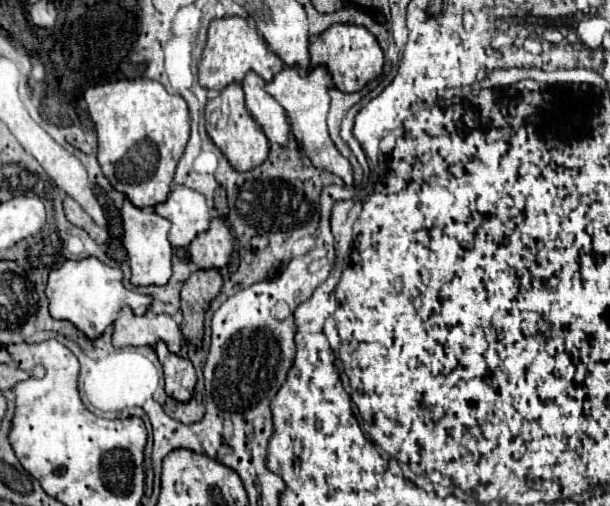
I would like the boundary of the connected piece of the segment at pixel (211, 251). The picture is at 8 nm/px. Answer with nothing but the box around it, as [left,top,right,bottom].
[188,219,234,269]

